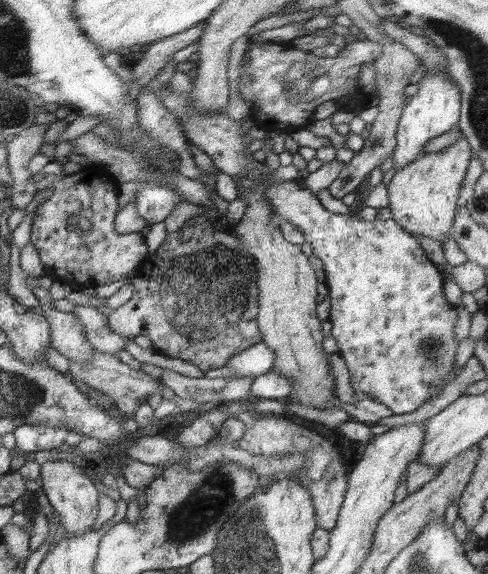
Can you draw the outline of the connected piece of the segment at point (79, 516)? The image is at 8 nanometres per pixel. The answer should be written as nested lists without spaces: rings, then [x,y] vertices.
[[[67,460],[45,462],[41,466],[40,484],[67,535],[82,535],[91,530],[90,527],[94,525],[94,519],[98,515],[98,489],[75,464],[72,465]]]

